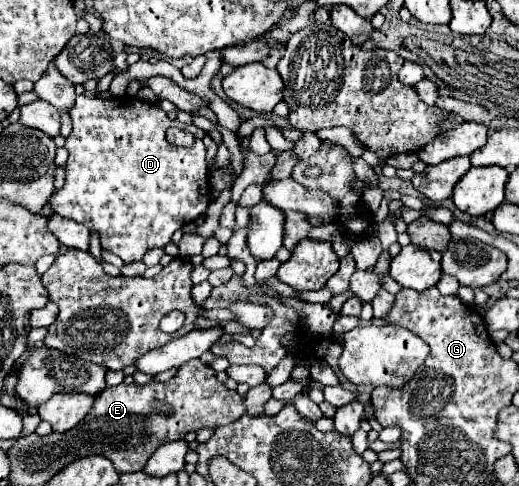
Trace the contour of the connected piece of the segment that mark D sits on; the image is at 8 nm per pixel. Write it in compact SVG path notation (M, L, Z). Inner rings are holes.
M88 94L78 96L74 108L70 110L70 118L74 130L66 138L66 150L70 152L66 184L62 190L52 194L48 206L64 218L72 218L90 230L98 230L104 250L114 252L124 262L140 262L150 248L164 248L178 228L206 214L212 190L208 184L206 150L202 144L204 132L200 128L170 120L162 108L142 102L134 96L112 100L100 100L98 96ZM172 126L190 130L196 142L188 148L170 144L166 140L166 130Z

